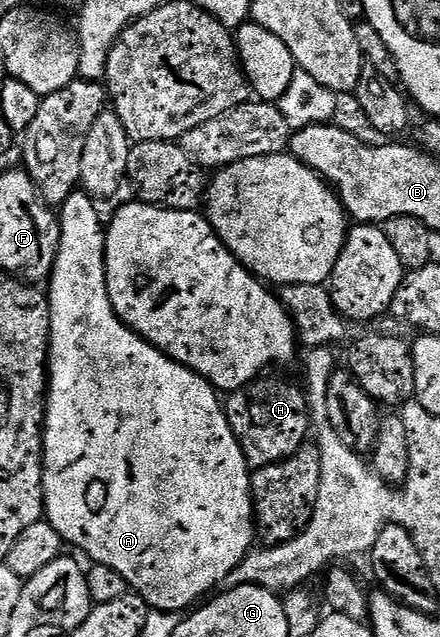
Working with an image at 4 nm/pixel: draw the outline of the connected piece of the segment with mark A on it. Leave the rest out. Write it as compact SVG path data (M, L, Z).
M79 189L72 192L62 202L57 212L60 225L60 245L56 253L54 270L50 272L48 280L50 357L48 360L46 422L42 432L44 519L45 522L52 525L52 529L56 529L56 533L60 533L63 541L69 546L71 543L72 546L79 547L90 558L90 561L108 566L109 569L120 573L127 588L133 594L139 595L155 612L185 612L193 608L203 597L209 596L215 590L213 587L217 583L223 584L232 569L255 546L254 502L250 496L252 468L247 463L228 425L223 400L214 384L209 383L184 364L169 359L163 351L157 351L151 343L147 343L131 327L126 326L115 313L106 284L106 227L104 226L104 215L102 219L98 207L99 204L95 200Z

